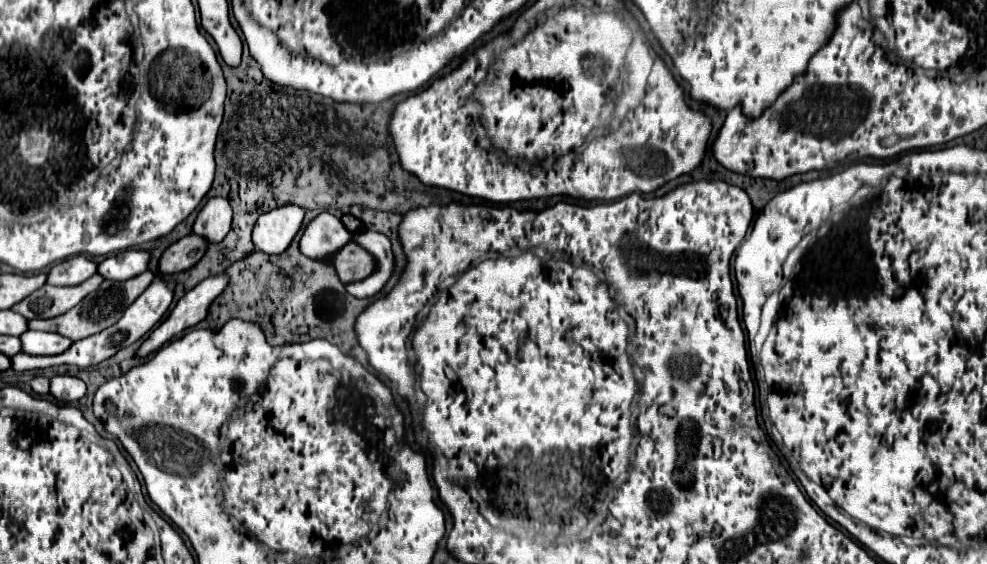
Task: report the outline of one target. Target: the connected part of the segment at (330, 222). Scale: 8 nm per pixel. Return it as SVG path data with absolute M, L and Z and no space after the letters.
M320 213L306 227L300 239L300 251L306 257L318 259L318 261L330 261L350 241L352 241L352 233L348 233L340 217L332 213Z

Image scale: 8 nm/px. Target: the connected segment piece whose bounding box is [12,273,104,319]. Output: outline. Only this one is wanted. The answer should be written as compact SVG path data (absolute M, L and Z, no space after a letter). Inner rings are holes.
M98 273L92 275L88 281L74 285L74 287L54 287L54 285L44 285L20 303L16 303L12 309L16 313L24 315L26 319L50 319L56 315L62 315L70 311L76 303L80 303L88 293L96 291L104 277Z

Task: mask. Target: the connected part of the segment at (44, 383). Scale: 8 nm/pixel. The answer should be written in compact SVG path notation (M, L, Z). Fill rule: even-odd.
M34 377L32 381L30 381L30 387L38 393L38 395L48 395L50 393L50 379L48 377Z

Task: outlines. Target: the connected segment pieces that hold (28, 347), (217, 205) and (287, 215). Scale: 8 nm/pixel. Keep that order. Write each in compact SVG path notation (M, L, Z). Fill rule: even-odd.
M28 331L20 335L24 343L24 353L28 355L58 355L64 353L72 341L58 333L44 333L44 331Z
M210 197L198 211L194 221L194 233L208 237L210 243L218 243L226 237L232 223L232 207L224 197Z
M298 205L276 207L260 215L252 231L252 241L256 249L270 255L284 253L290 247L296 233L300 231L304 215L306 215L306 209Z

